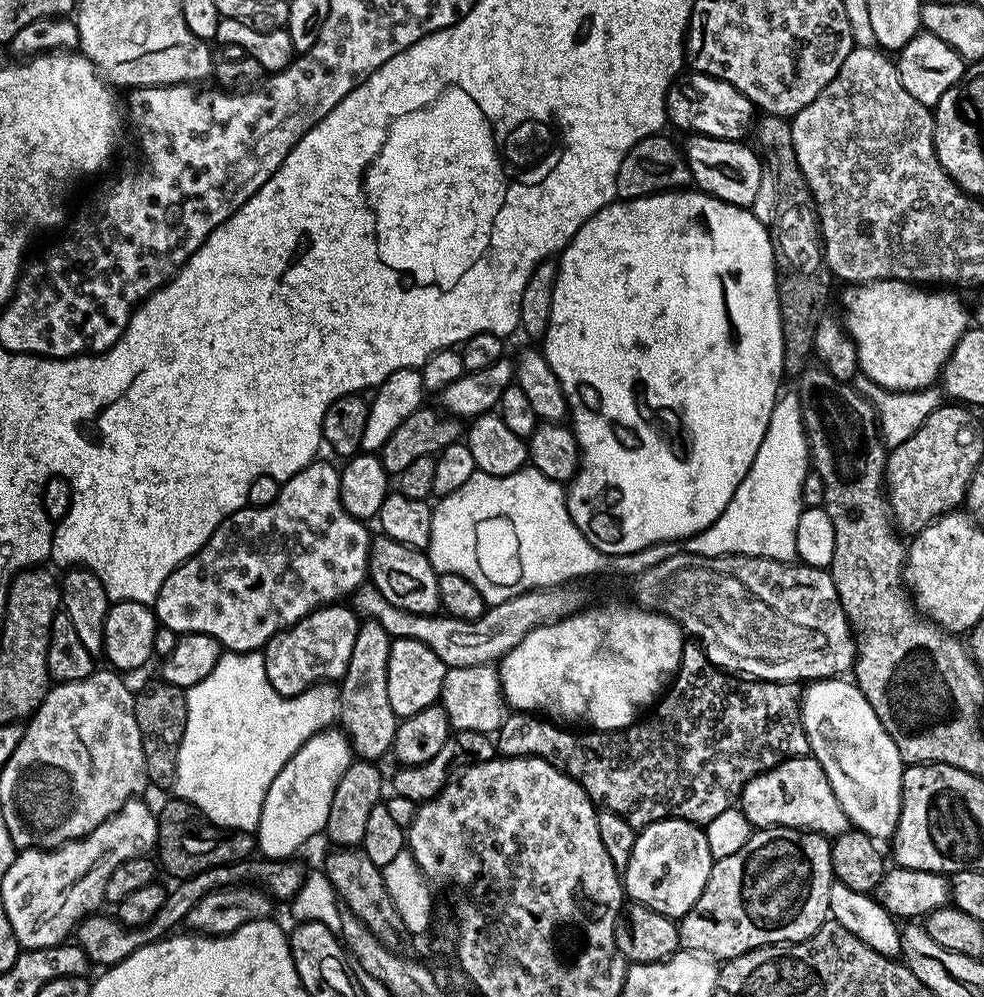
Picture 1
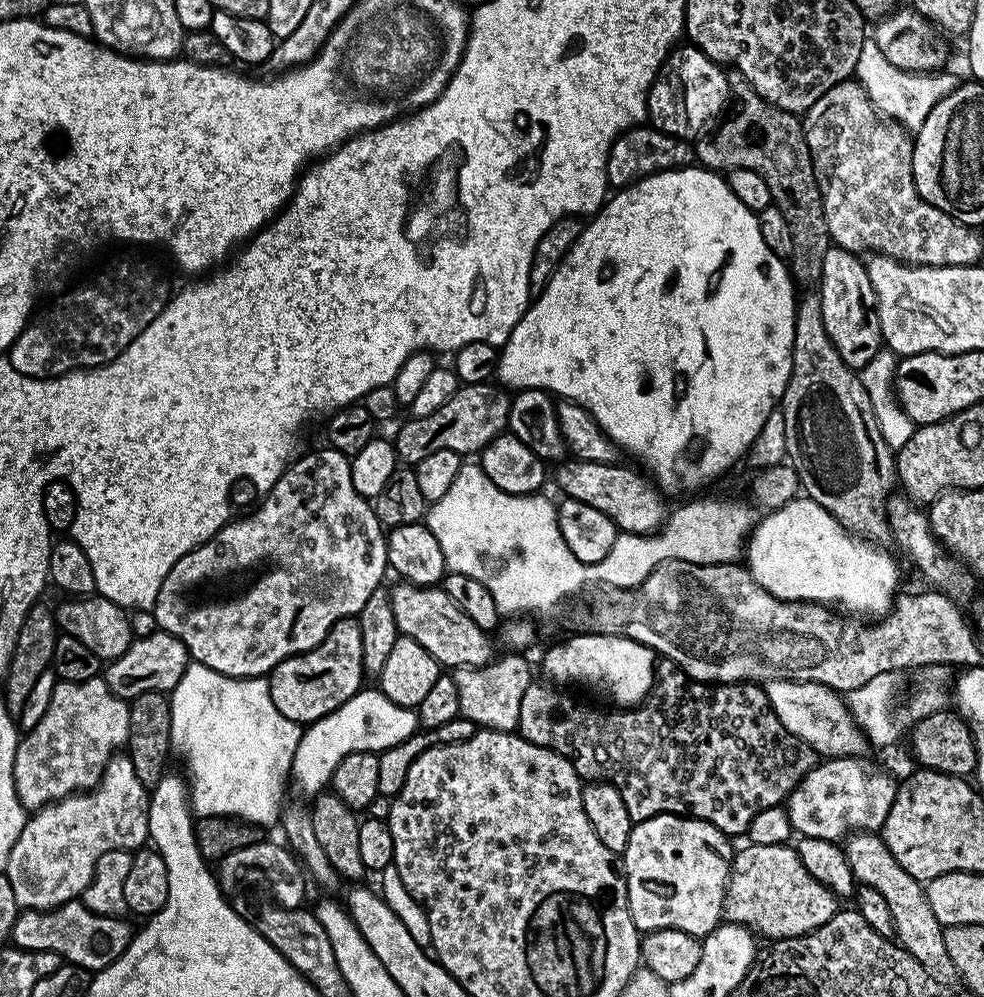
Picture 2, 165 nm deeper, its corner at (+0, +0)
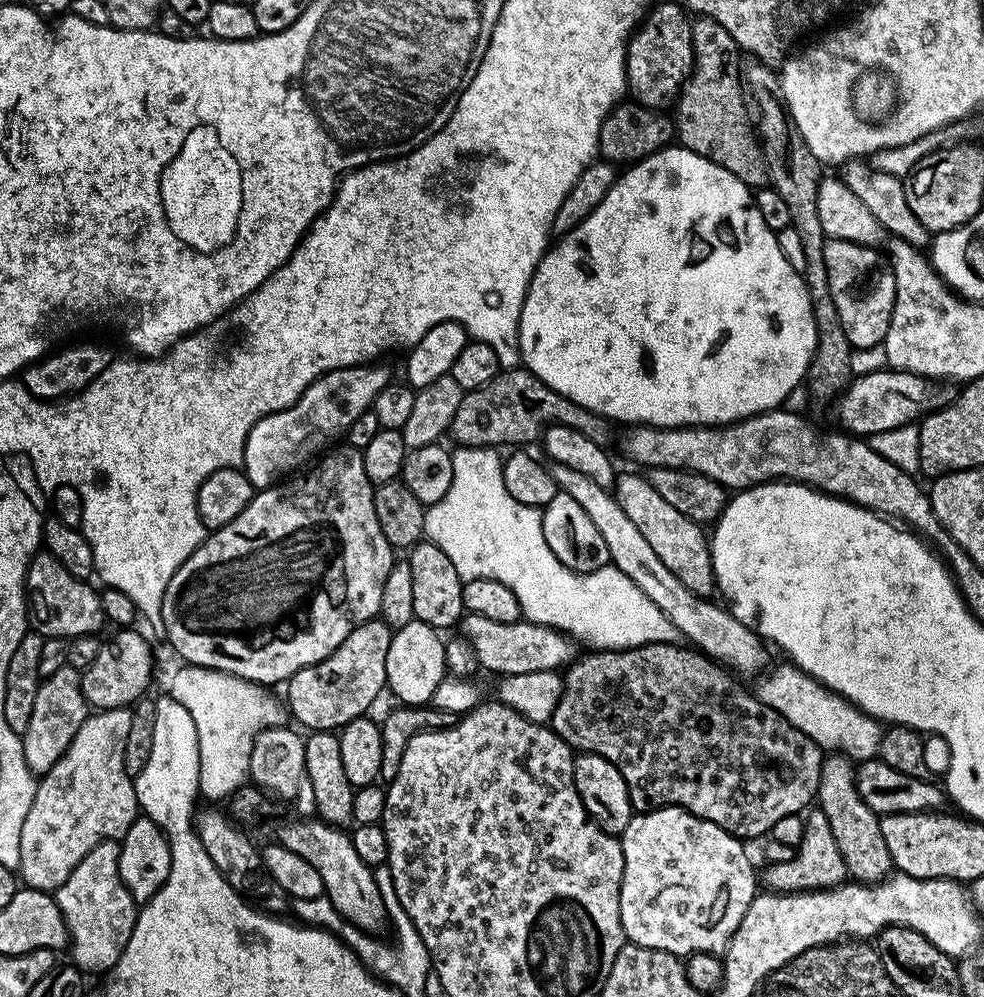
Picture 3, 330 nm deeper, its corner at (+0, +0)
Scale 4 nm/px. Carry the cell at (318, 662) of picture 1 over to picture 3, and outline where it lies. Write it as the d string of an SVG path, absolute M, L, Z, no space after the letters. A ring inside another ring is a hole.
M383 619L359 624L322 662L306 666L286 681L286 708L308 730L339 730L354 718L365 715L386 688L386 654L390 650L393 629Z

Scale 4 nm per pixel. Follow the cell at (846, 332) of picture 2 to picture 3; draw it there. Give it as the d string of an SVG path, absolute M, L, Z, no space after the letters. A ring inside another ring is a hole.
M825 239L824 257L826 274L830 278L830 294L834 298L834 306L838 306L838 318L842 318L842 330L846 330L846 338L852 343L853 349L883 344L890 330L890 318L894 314L896 297L896 279L887 255L879 247L871 244Z

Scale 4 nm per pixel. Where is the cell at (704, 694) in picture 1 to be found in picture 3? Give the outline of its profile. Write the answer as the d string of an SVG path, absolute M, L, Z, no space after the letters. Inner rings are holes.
M679 643L644 644L640 648L592 650L587 653L589 656L581 655L567 665L566 671L563 673L562 698L558 698L558 706L554 706L550 727L553 732L557 732L568 743L569 748L577 753L593 752L614 762L614 766L618 766L618 770L622 774L622 778L626 778L626 786L630 790L630 802L637 813L651 812L654 808L685 808L687 812L698 818L722 826L722 830L726 830L731 836L735 836L741 841L749 842L748 840L754 839L755 836L767 837L771 833L772 827L778 822L782 822L782 818L800 816L809 807L807 804L816 800L818 782L822 774L822 762L826 753L813 740L806 738L806 734L802 734L802 730L794 730L794 726L790 726L790 722L786 722L786 718L782 718L782 714L778 714L770 706L766 706L761 700L756 699L749 689L747 692L746 689L739 688L731 680L733 677L716 660L693 647L680 647Z

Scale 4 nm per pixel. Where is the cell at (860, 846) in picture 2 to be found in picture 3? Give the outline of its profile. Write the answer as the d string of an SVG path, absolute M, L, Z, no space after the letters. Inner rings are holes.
M825 755L816 800L819 811L824 812L830 822L834 842L838 842L838 850L842 850L849 877L856 882L875 884L885 879L893 871L894 865L890 850L886 850L886 838L882 838L881 817L870 810L870 806L862 802L862 794L858 794L856 769L857 765L847 756Z

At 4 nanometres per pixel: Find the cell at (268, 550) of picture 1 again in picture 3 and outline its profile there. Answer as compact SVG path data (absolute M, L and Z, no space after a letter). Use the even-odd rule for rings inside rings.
M333 447L327 454L321 455L320 464L313 463L307 470L277 482L271 488L259 489L253 495L250 506L246 506L246 510L242 510L234 522L226 522L226 526L209 531L204 541L190 554L190 558L178 566L174 578L170 578L166 586L166 594L162 594L162 632L168 635L173 650L184 659L181 661L197 668L228 672L261 686L283 685L298 670L322 662L322 658L342 646L350 630L380 616L382 586L386 586L386 574L390 574L394 563L394 549L390 542L386 542L386 534L382 534L382 526L378 526L378 514L374 514L374 485L370 478L366 478L364 453L359 448L343 447Z

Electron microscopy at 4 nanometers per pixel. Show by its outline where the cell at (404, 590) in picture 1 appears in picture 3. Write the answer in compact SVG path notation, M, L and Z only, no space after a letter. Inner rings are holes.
M465 615L462 620L463 639L470 642L476 655L477 665L488 672L497 672L497 677L503 678L514 674L530 674L534 670L563 669L577 659L577 641L557 628L547 628L541 624L521 622L507 624L506 622L490 622L490 618Z

